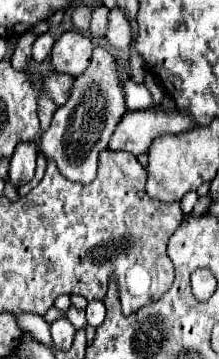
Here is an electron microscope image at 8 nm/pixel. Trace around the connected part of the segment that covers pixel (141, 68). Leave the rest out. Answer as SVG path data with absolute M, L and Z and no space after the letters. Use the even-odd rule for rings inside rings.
M135 41L131 43L131 77L135 77L135 81L143 83L143 75L145 75L145 61L139 57L139 53L133 49Z

